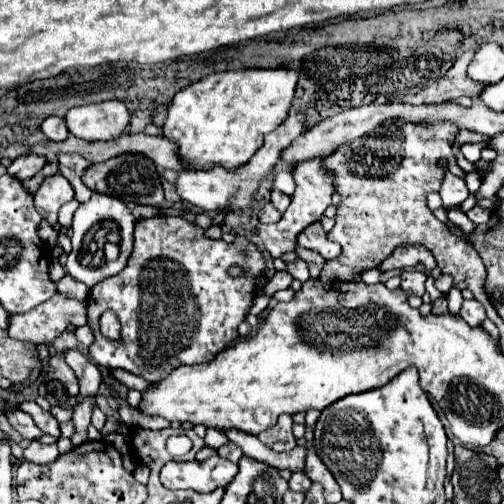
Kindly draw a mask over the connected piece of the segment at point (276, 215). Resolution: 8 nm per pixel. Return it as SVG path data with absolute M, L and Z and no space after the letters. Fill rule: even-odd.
M272 203L262 205L262 209L258 211L258 219L260 219L260 223L276 223L276 221L280 221L280 217L282 217L282 213L276 211L276 209L272 207Z

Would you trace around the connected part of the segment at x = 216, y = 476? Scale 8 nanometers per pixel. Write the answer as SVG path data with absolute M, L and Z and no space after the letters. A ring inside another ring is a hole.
M210 457L206 461L170 461L160 471L160 481L166 489L192 489L196 493L210 493L216 487L226 487L238 473L238 465L222 459Z

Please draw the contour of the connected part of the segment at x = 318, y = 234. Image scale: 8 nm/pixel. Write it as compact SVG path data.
M316 221L308 225L300 235L298 235L298 245L304 249L318 251L324 259L336 259L340 255L340 245L332 243L326 233L322 231L322 225Z

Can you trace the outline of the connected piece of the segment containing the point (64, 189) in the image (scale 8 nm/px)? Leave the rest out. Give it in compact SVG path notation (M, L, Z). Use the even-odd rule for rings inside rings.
M56 173L42 181L40 189L34 195L34 207L50 225L56 225L60 207L70 199L74 199L72 185L68 183L66 177Z

